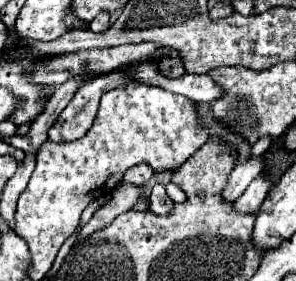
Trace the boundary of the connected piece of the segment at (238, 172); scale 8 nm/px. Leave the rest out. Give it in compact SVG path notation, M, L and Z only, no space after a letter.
M249 159L249 161L241 163L239 167L235 167L231 171L229 179L227 179L227 185L225 185L223 193L221 193L223 201L225 203L237 201L237 197L243 195L243 191L247 189L247 185L261 173L261 169L263 169L261 159Z

